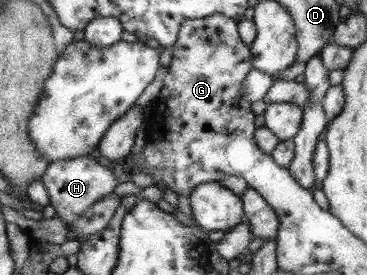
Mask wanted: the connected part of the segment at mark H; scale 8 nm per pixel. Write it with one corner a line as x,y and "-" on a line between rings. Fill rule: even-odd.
93,155
52,162
50,166
47,166
47,172
43,174
40,181
50,196
49,206
54,206
56,217
66,221
69,230
72,229
72,225
76,223
80,215
84,214
94,203
111,194
120,184
112,171
107,166
98,163

